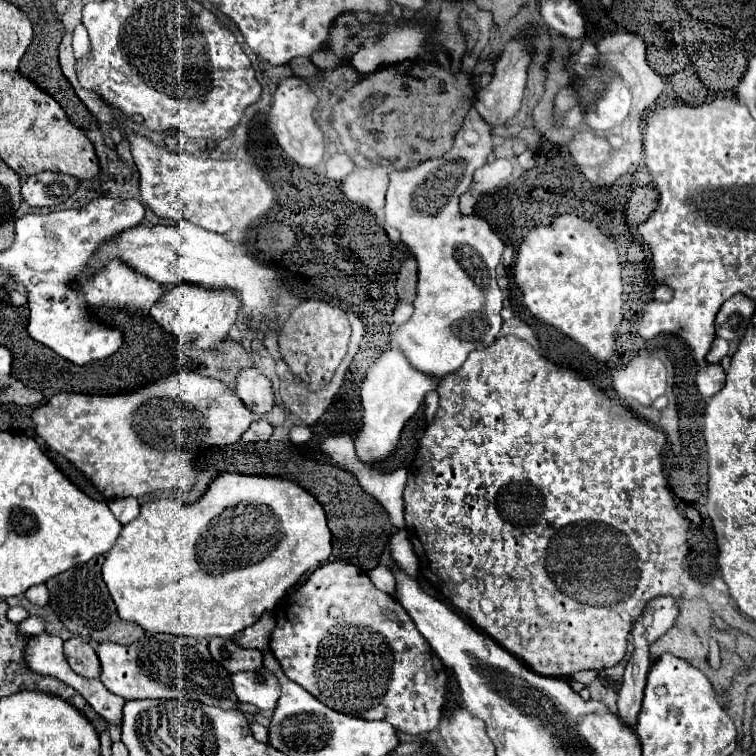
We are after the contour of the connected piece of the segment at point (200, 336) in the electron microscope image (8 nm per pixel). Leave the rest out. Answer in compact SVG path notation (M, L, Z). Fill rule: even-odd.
M183 284L183 286L167 286L165 296L151 308L151 316L155 322L173 336L179 343L193 344L201 350L219 350L219 346L229 338L231 328L235 326L237 312L241 302L233 292L223 290L205 290L199 286Z

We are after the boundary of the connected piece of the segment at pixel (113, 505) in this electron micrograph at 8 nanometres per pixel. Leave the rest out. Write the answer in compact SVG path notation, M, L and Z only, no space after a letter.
M117 498L117 500L109 500L109 508L111 512L121 520L121 524L127 524L133 520L135 514L139 514L139 502L137 498Z

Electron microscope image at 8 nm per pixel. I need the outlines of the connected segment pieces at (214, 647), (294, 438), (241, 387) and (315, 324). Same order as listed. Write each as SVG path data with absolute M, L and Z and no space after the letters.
M209 640L209 650L213 660L217 660L227 672L247 672L247 670L259 670L263 666L263 656L255 648L239 648L231 640Z
M307 426L291 428L291 442L293 444L305 444L309 438L311 438L311 430Z
M257 368L241 370L235 382L235 394L253 414L263 416L273 408L273 384Z
M307 300L301 302L285 320L279 332L279 352L295 376L299 376L311 390L319 390L329 384L337 366L345 358L349 336L351 326L345 310L323 300Z

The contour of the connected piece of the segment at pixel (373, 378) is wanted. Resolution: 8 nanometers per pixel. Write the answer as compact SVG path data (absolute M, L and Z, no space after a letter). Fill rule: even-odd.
M389 350L383 356L379 356L371 368L365 374L363 386L361 386L361 406L363 406L363 426L359 434L355 436L355 448L357 456L365 464L379 464L385 462L399 444L399 436L407 424L409 418L419 410L423 404L423 398L429 390L433 390L437 384L423 372L417 372L401 350Z

